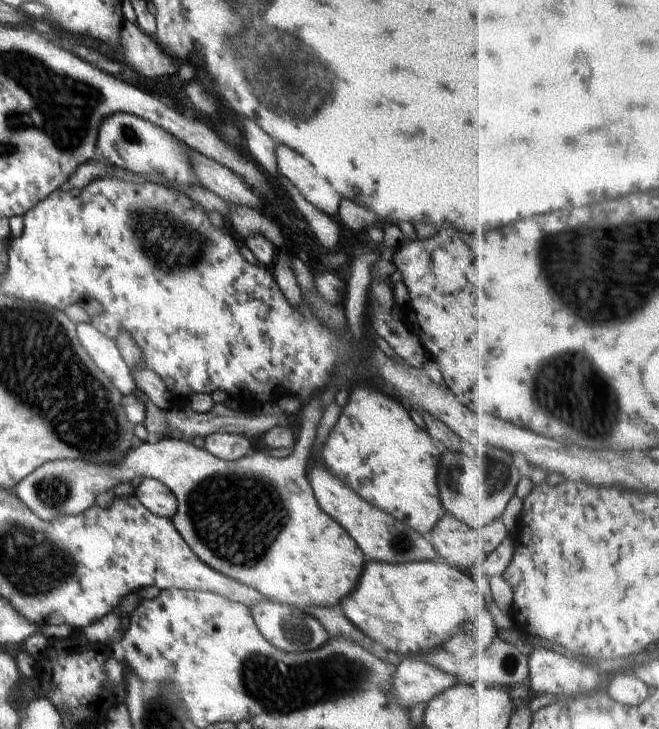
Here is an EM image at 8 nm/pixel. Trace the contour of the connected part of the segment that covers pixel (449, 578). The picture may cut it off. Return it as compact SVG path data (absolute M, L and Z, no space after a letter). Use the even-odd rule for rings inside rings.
M441 559L434 561L416 561L411 563L388 564L367 560L364 570L350 594L340 602L342 614L356 628L368 635L375 647L383 651L392 651L400 656L410 656L431 652L436 646L443 645L449 638L458 635L468 616L488 614L490 596L492 595L491 581L484 579L479 583L469 573L449 565Z

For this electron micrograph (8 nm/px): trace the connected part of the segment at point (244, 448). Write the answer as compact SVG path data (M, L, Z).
M214 433L204 437L203 448L225 461L235 461L254 454L254 444L244 435Z

